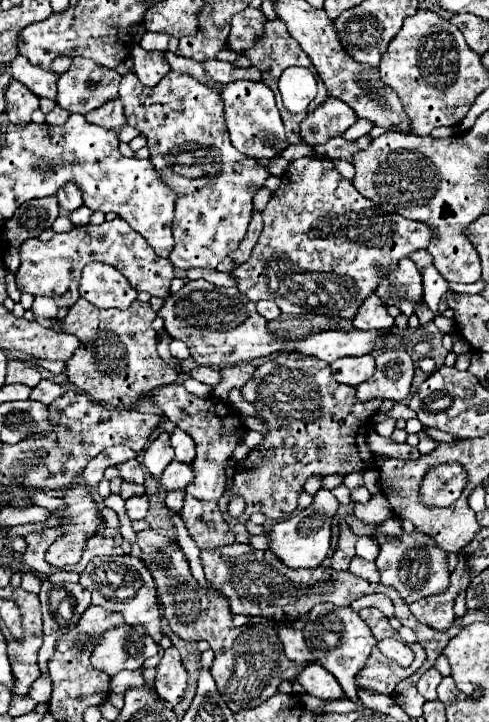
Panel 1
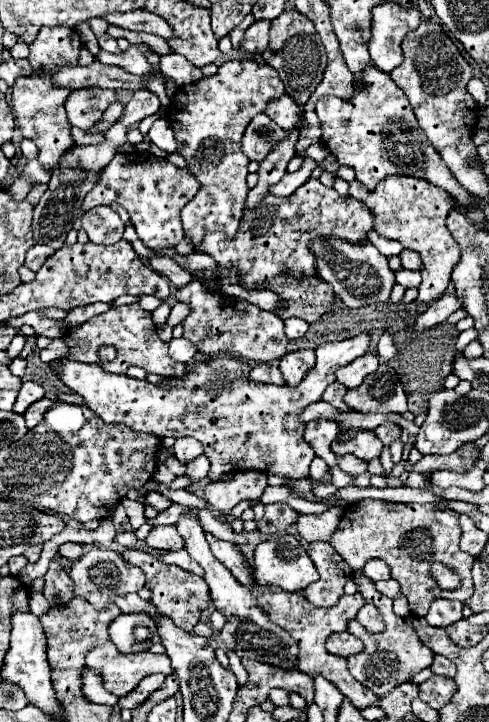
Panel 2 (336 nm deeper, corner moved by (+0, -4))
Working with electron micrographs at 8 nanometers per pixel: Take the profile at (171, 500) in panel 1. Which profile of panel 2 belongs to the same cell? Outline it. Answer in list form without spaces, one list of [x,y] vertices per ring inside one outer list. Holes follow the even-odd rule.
[[[156,526],[156,528],[152,528],[148,538],[146,538],[146,544],[154,550],[160,550],[160,552],[184,548],[184,540],[180,538],[176,526]]]

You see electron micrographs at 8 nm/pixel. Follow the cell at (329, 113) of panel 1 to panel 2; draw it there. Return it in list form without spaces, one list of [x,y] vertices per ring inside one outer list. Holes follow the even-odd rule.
[[[282,94],[280,98],[270,100],[264,114],[268,118],[272,118],[286,132],[290,132],[292,128],[296,128],[296,124],[302,122],[300,112],[296,112],[296,104],[292,104],[292,100],[288,100],[286,94]]]

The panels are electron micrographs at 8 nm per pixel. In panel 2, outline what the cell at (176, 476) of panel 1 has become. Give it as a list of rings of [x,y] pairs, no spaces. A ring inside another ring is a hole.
[[[202,454],[202,456],[198,456],[198,458],[194,458],[192,462],[188,462],[186,464],[186,476],[190,476],[192,480],[202,480],[202,478],[206,478],[208,476],[208,468],[210,468],[210,460]]]

